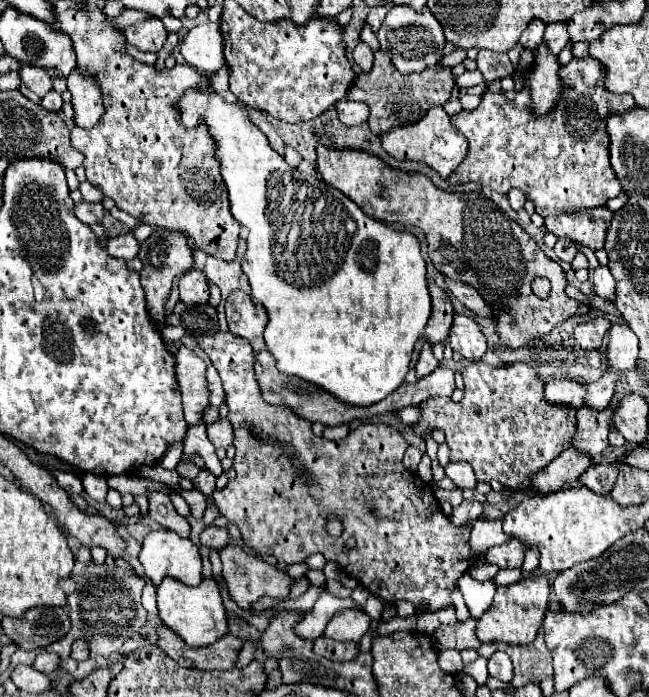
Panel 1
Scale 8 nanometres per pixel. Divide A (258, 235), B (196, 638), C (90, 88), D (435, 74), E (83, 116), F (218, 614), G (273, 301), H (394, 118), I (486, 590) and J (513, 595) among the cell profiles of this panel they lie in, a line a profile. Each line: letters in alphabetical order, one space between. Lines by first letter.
A G
B F
C E
D H
I
J

